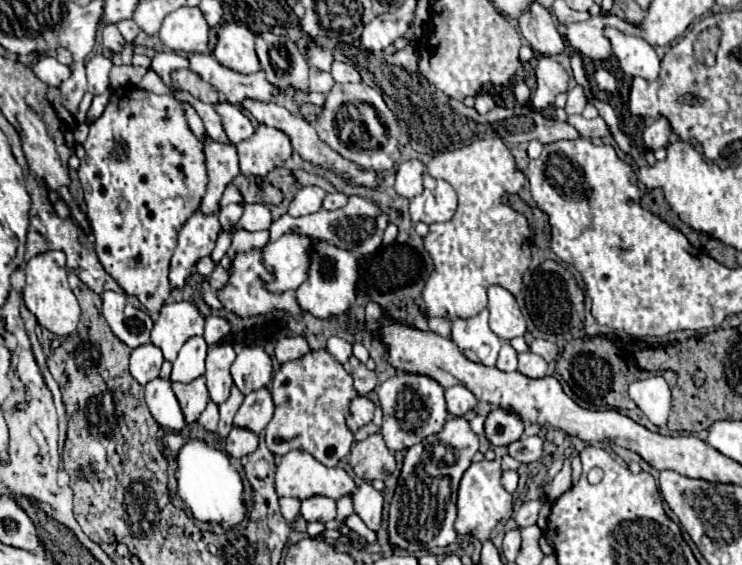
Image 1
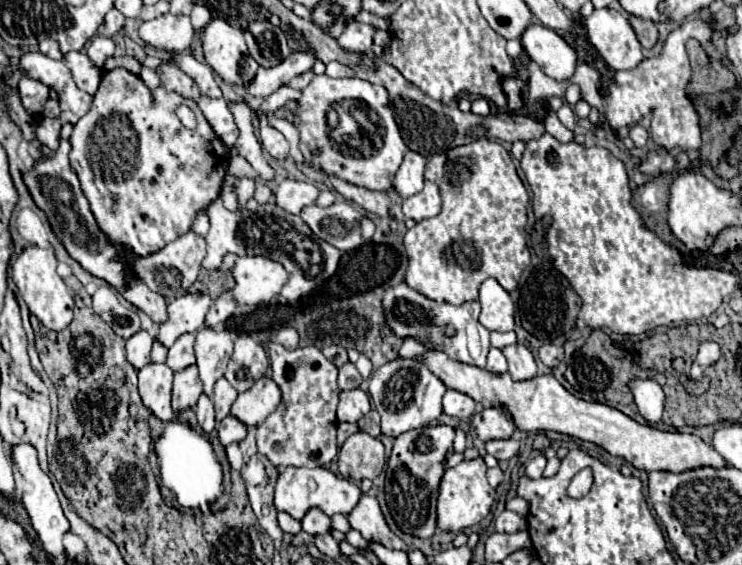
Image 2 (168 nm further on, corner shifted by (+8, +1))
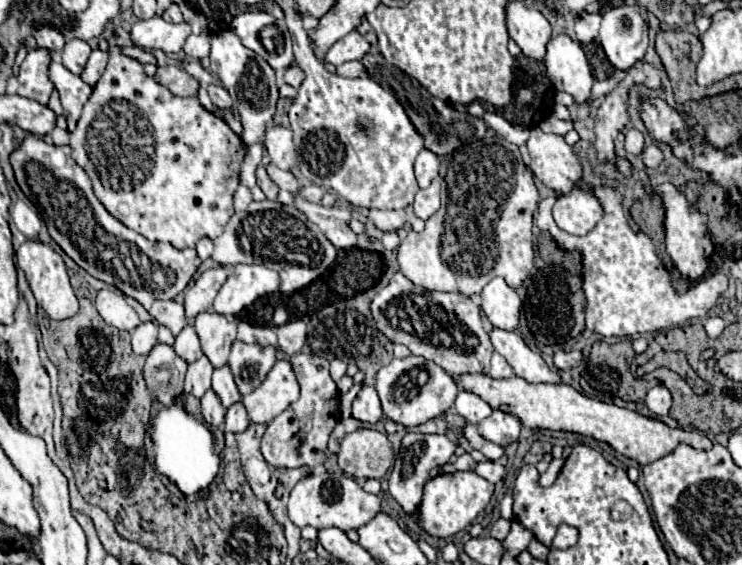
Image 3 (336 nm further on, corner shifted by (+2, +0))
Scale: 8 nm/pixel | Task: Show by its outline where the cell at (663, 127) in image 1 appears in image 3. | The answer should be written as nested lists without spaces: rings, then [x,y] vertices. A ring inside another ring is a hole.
[[[629,129],[625,133],[625,151],[633,153],[633,155],[643,153],[643,135],[637,129]]]

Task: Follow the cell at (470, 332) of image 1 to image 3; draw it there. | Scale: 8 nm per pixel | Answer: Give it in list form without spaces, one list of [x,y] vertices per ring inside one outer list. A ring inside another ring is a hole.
[[[395,273],[391,283],[371,299],[371,315],[377,325],[377,329],[391,341],[405,345],[413,355],[421,355],[429,361],[435,361],[441,365],[449,375],[455,379],[467,373],[479,373],[487,375],[487,367],[493,355],[493,345],[487,335],[487,331],[481,325],[481,307],[471,301],[467,295],[459,293],[439,293],[439,291],[427,291],[419,285],[413,285],[403,273]]]

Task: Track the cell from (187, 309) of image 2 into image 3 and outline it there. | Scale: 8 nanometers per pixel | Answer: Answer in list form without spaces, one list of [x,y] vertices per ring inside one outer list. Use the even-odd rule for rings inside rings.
[[[211,267],[207,271],[203,271],[197,281],[185,291],[185,315],[187,319],[193,319],[197,313],[209,311],[211,303],[217,295],[217,291],[221,289],[221,285],[225,283],[225,279],[229,277],[231,269],[229,267]]]

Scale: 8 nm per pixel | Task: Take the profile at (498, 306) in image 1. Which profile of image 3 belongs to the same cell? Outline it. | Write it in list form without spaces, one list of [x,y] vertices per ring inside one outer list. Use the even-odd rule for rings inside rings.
[[[503,277],[491,279],[481,293],[481,307],[497,329],[513,331],[519,325],[523,303]]]

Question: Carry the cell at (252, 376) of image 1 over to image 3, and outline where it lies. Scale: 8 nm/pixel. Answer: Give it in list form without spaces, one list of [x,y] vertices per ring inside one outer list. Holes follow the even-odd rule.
[[[243,341],[233,343],[229,355],[229,367],[233,371],[241,395],[251,393],[263,383],[263,379],[277,361],[275,353],[277,353],[275,347],[259,347]]]

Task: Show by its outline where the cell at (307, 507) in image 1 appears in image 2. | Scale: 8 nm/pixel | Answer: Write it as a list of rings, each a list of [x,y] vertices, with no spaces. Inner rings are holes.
[[[309,510],[309,514],[305,514],[301,524],[303,524],[303,530],[311,536],[321,534],[321,532],[329,532],[329,528],[331,528],[329,516],[321,514],[321,510]]]

